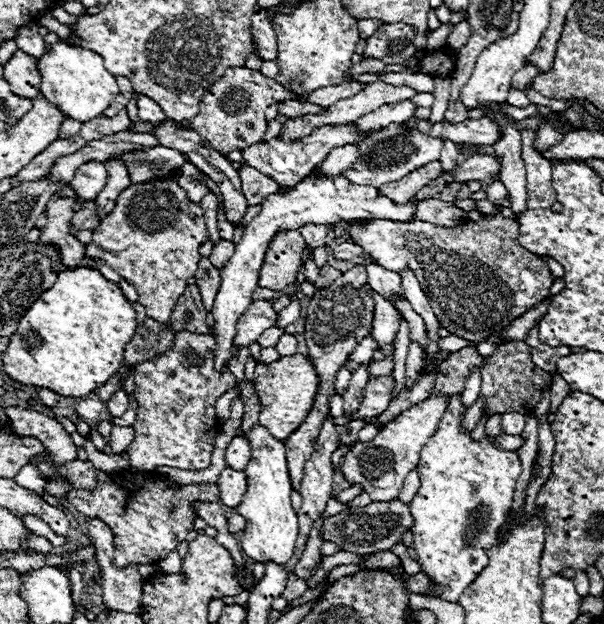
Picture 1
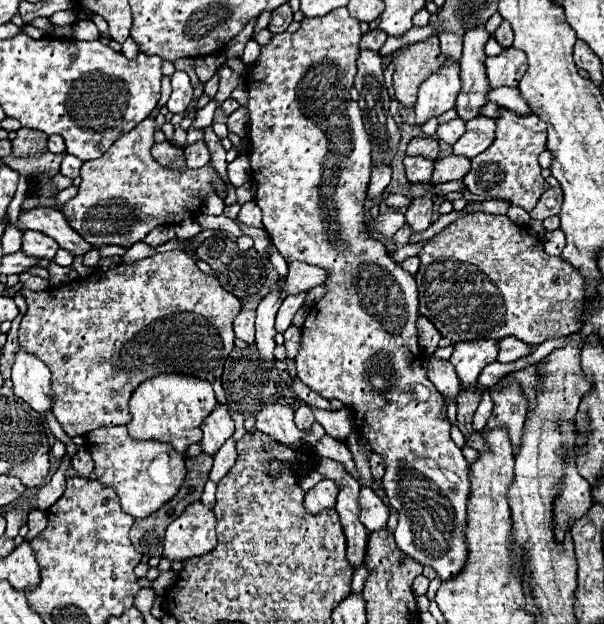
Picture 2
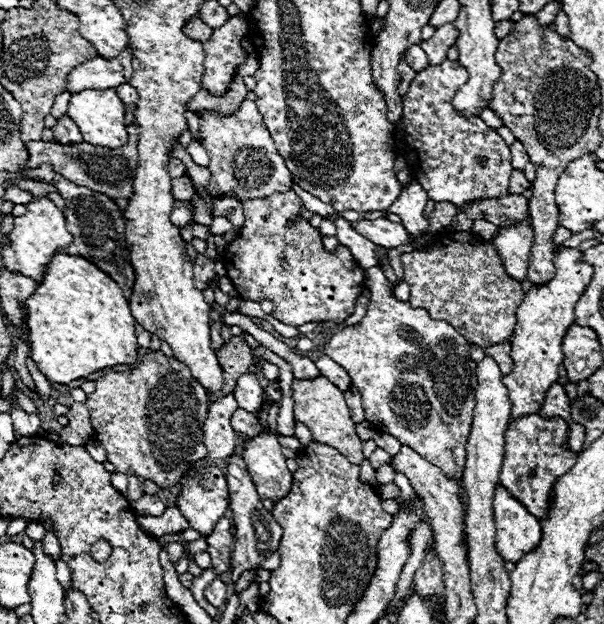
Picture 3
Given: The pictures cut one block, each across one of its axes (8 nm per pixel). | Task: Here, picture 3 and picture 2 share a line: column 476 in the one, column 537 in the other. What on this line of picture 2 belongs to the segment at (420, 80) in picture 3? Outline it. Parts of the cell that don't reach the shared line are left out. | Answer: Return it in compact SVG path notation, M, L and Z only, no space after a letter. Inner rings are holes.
M502 108L502 116L496 118L496 140L494 144L472 158L470 172L462 178L466 190L478 194L482 200L506 200L526 212L536 206L540 194L550 184L540 176L538 156L546 150L546 124L538 116L520 118L514 112Z

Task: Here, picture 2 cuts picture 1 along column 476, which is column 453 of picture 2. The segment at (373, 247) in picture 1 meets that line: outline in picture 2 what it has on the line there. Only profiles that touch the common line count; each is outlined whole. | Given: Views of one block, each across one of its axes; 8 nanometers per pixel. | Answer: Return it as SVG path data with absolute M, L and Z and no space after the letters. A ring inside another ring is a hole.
M470 212L448 224L442 232L432 236L418 252L422 266L416 284L420 294L420 314L426 316L442 336L452 342L466 342L476 338L506 338L514 336L530 346L544 344L552 338L562 338L580 328L578 312L584 296L582 276L560 256L548 256L542 240L530 236L524 226L516 226L508 216Z

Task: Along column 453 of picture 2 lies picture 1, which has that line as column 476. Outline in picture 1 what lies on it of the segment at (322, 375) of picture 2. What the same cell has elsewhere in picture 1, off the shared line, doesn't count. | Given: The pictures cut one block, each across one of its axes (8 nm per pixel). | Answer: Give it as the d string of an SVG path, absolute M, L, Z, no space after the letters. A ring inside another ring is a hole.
M460 394L448 396L448 414L444 414L436 434L422 450L418 462L422 484L410 502L418 564L422 572L444 586L440 598L450 602L458 602L464 588L488 566L486 552L498 542L498 532L508 518L516 480L522 472L518 450L496 448L496 436L484 436L476 442L470 432L462 430L466 410Z

